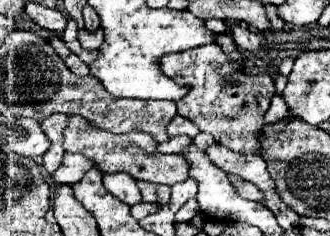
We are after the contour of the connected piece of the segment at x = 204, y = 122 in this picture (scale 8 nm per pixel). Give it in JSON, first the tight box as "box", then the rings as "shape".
{"box":[159,44,275,154],"shape":[[[205,44],[193,50],[167,54],[159,60],[159,68],[165,76],[181,86],[189,88],[189,94],[177,102],[177,114],[197,124],[201,132],[215,136],[219,144],[239,154],[259,152],[259,130],[265,124],[263,116],[269,110],[271,96],[275,94],[275,84],[271,76],[259,74],[251,76],[237,70],[233,62],[227,60],[219,44]]]}

